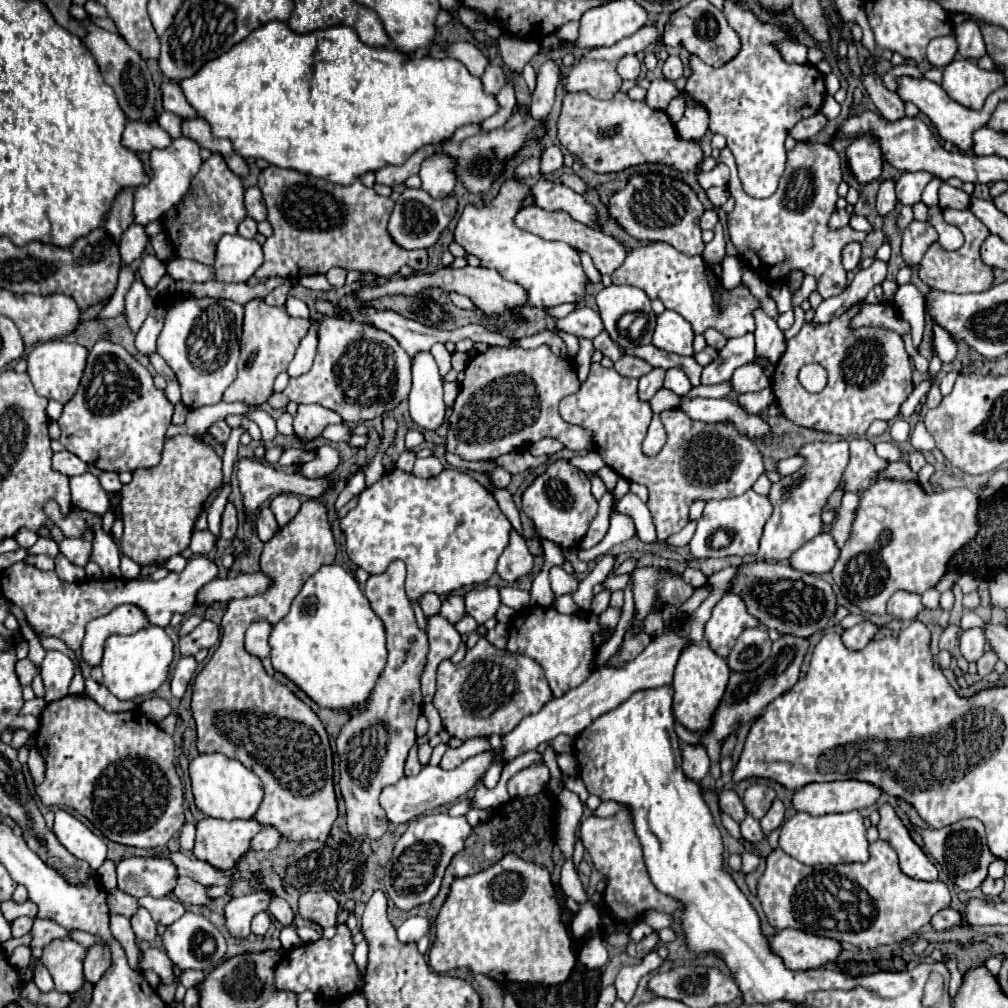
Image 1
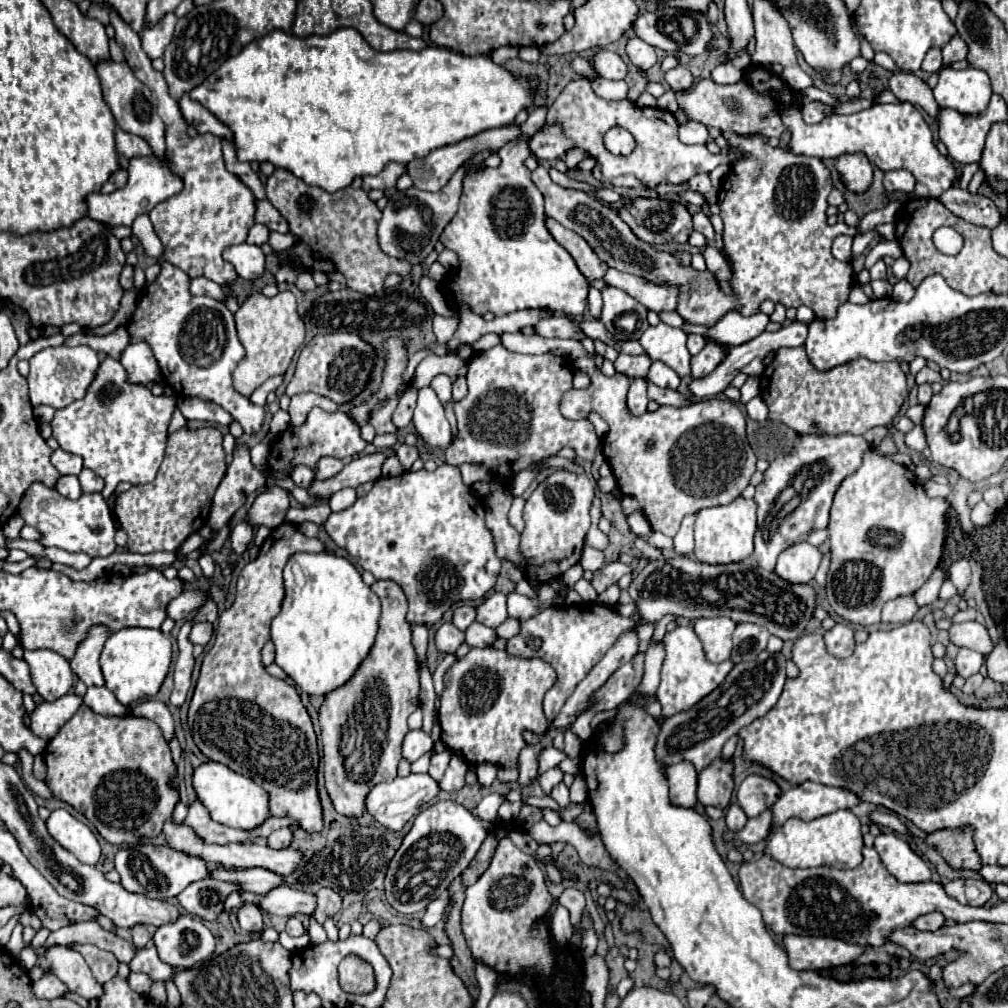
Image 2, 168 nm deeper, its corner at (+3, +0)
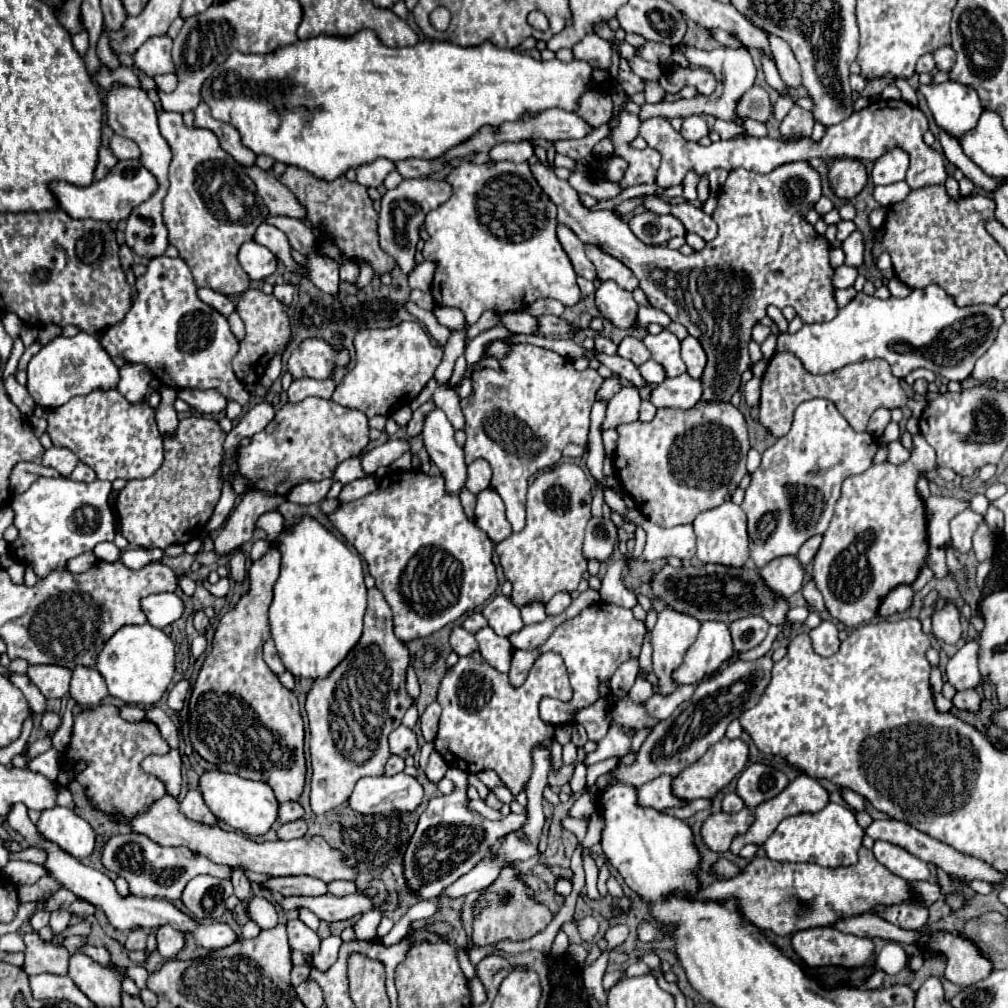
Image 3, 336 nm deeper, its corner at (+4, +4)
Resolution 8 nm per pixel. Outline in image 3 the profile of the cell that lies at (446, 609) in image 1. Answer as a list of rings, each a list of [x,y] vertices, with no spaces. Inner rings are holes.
[[[478,611],[470,613],[470,615],[464,619],[464,623],[462,623],[462,627],[464,627],[466,631],[470,631],[470,633],[476,633],[476,631],[478,631],[480,627],[484,627],[484,625],[488,625],[488,623],[486,623],[484,615],[478,613]]]

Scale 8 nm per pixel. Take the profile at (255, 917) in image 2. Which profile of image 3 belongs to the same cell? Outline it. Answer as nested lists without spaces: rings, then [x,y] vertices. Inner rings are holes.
[[[232,869],[232,883],[234,883],[234,895],[246,903],[250,899],[250,881],[246,879],[242,869]]]

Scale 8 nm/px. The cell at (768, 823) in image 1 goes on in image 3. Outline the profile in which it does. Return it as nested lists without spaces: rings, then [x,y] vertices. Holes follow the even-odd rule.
[[[744,807],[736,815],[728,815],[722,811],[706,819],[706,823],[702,825],[702,839],[712,851],[724,853],[730,849],[732,839],[744,835],[752,823],[754,823],[754,813],[748,807]]]

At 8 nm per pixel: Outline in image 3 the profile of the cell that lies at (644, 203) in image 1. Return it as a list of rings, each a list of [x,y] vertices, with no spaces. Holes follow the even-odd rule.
[[[652,211],[634,215],[630,219],[630,229],[640,241],[648,245],[662,245],[672,237],[686,235],[686,229],[680,219],[676,219],[674,215],[658,215]]]

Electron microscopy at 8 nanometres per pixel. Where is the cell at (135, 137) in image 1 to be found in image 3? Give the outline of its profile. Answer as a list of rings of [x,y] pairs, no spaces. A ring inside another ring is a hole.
[[[114,135],[110,139],[110,149],[118,159],[140,159],[140,149],[132,139]]]

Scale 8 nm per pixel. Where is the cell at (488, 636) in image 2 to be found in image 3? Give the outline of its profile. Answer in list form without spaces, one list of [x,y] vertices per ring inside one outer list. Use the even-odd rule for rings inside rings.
[[[482,627],[474,637],[478,641],[478,649],[484,655],[484,659],[494,669],[498,669],[502,673],[508,673],[512,651],[514,651],[514,647],[510,645],[510,641],[506,637],[496,635],[490,627]]]

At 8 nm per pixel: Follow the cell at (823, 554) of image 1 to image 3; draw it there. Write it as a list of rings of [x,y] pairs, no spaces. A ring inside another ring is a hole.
[[[784,555],[772,559],[760,575],[776,591],[778,595],[784,595],[786,599],[794,595],[796,591],[802,589],[802,579],[804,579],[804,565],[800,563],[798,555]]]

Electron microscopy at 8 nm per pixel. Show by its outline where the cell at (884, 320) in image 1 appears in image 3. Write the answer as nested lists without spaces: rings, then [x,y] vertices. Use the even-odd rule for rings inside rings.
[[[940,285],[912,289],[904,299],[890,297],[880,301],[866,293],[858,293],[836,319],[828,323],[804,325],[798,333],[782,333],[778,351],[792,351],[810,373],[830,373],[848,363],[864,359],[886,359],[896,377],[906,377],[910,371],[924,367],[942,375],[948,381],[966,381],[978,357],[982,357],[996,339],[1004,323],[998,305],[956,305]]]

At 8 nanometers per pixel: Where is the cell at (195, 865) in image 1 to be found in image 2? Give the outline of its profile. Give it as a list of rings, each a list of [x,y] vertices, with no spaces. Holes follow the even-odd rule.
[[[219,867],[217,871],[213,871],[215,879],[223,879],[223,881],[237,881],[243,885],[245,891],[257,893],[257,895],[265,895],[267,891],[271,891],[273,887],[281,887],[287,885],[287,881],[271,871],[265,869],[245,869],[245,871],[231,871],[231,869],[223,869]]]

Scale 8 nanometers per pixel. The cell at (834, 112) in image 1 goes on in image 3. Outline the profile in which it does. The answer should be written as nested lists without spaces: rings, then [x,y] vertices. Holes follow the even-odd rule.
[[[794,105],[790,109],[790,113],[784,117],[784,121],[780,125],[780,133],[786,139],[788,137],[808,137],[812,133],[812,127],[814,127],[812,113]]]

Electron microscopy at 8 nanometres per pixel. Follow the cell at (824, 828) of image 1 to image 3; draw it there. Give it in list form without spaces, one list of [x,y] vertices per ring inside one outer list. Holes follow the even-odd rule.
[[[828,803],[822,811],[812,815],[794,815],[786,817],[778,829],[764,843],[766,855],[774,861],[790,863],[816,863],[824,867],[844,867],[858,861],[858,849],[862,845],[864,829],[856,823],[852,809]]]

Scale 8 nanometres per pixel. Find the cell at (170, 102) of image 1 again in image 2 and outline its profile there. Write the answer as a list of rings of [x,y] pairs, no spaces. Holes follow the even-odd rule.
[[[187,95],[181,97],[179,101],[179,107],[181,107],[181,113],[185,117],[185,121],[189,125],[193,125],[199,133],[213,133],[221,139],[229,139],[233,141],[233,133],[229,131],[229,127],[225,127],[209,109],[205,109],[201,103],[197,101],[191,101]]]

